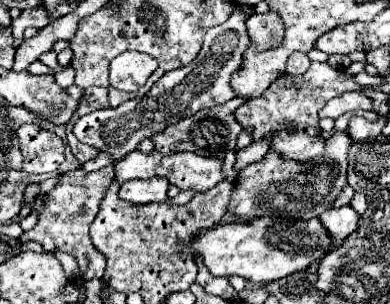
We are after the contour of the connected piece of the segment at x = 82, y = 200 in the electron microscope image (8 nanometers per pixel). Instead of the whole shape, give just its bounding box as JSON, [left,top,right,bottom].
[20,165,114,281]

